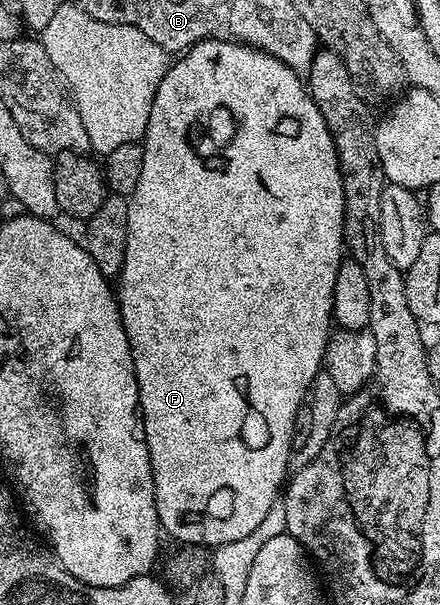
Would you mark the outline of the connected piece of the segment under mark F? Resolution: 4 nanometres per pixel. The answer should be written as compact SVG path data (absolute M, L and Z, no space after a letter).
M209 36L206 40L198 41L178 58L179 62L168 68L167 74L161 79L157 87L157 95L153 99L153 107L149 111L148 133L142 139L143 166L141 179L137 179L137 187L129 194L127 202L127 242L125 243L125 263L121 267L117 278L117 300L119 314L125 327L125 335L129 339L129 347L133 355L133 371L137 375L137 391L139 392L139 415L141 418L141 432L147 443L149 459L151 460L151 474L155 488L155 502L157 515L164 534L176 537L184 546L198 545L200 547L218 547L225 543L233 543L237 539L245 539L261 524L261 519L269 515L281 497L281 490L289 477L289 462L293 457L291 436L294 429L294 416L308 396L311 384L321 372L323 356L327 350L327 340L333 332L334 295L333 289L337 278L338 267L345 260L345 246L343 244L343 220L345 219L345 187L343 176L339 170L339 156L335 146L335 136L329 131L317 103L312 99L305 84L304 78L296 70L281 63L277 58L269 56L246 43L234 39L218 41L218 36Z

